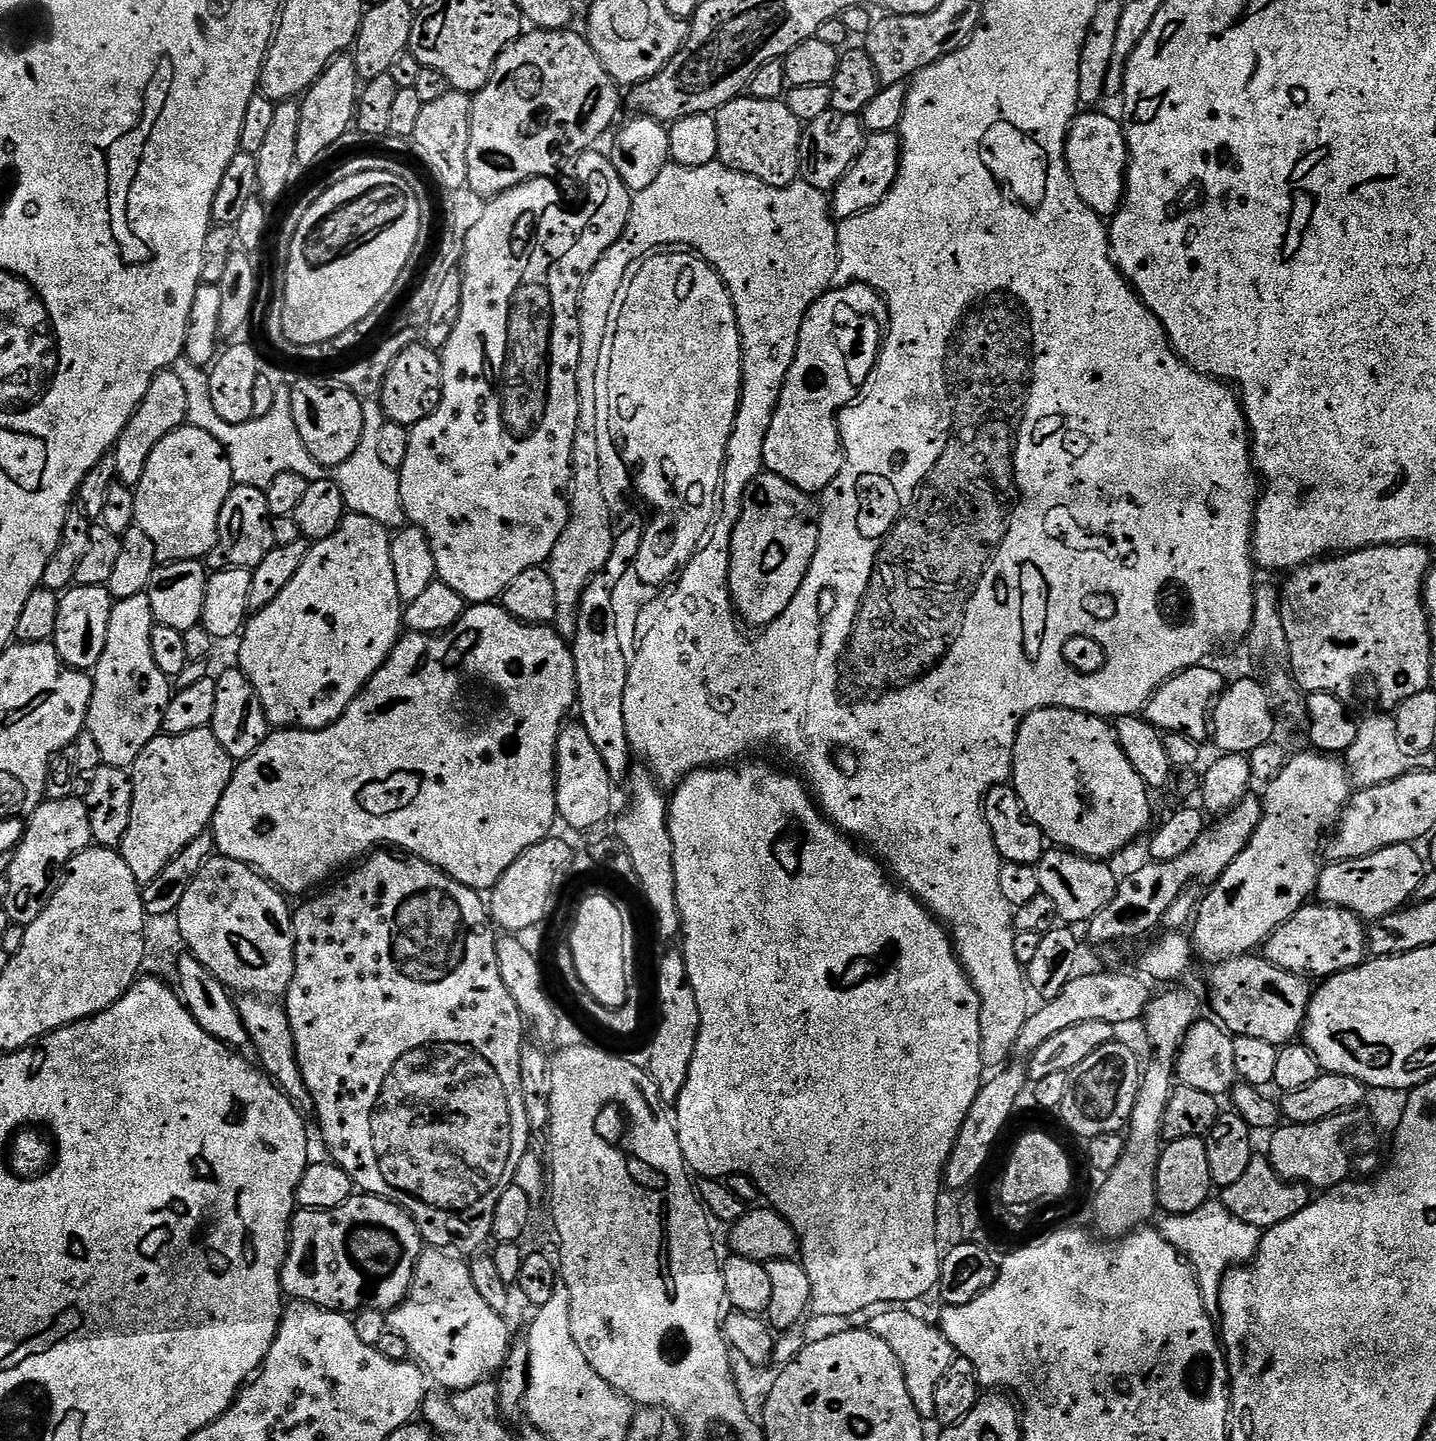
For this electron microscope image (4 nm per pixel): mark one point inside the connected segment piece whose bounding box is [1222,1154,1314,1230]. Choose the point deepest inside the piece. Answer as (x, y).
(1260, 1196)

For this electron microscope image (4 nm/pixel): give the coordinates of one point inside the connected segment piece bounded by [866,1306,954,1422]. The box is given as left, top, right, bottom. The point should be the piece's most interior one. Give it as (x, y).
(924, 1353)

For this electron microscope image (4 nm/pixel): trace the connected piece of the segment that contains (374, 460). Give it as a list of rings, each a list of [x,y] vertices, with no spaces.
[[[368,398],[363,401],[364,433],[356,453],[346,462],[342,462],[334,470],[334,479],[338,490],[342,490],[344,507],[349,513],[374,518],[382,527],[389,530],[399,530],[405,527],[406,517],[402,506],[402,490],[400,489],[400,474],[390,470],[382,462],[382,426],[386,423],[380,401]]]

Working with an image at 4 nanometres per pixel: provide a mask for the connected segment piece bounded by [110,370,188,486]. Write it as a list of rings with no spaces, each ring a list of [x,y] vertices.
[[[171,370],[160,372],[150,381],[150,390],[146,390],[146,398],[142,398],[138,410],[130,418],[126,430],[122,430],[122,434],[116,439],[116,446],[110,453],[114,458],[117,481],[135,486],[142,478],[142,470],[146,470],[146,462],[150,462],[154,446],[158,446],[158,442],[162,442],[166,434],[185,427],[187,419],[186,393],[178,374]]]

